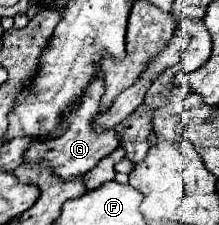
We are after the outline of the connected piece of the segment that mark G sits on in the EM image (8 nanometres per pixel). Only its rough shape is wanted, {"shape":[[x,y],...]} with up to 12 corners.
{"shape":[[103,74],[63,118],[65,134],[31,142],[25,164],[47,160],[73,180],[119,146],[117,132],[95,134]]}

